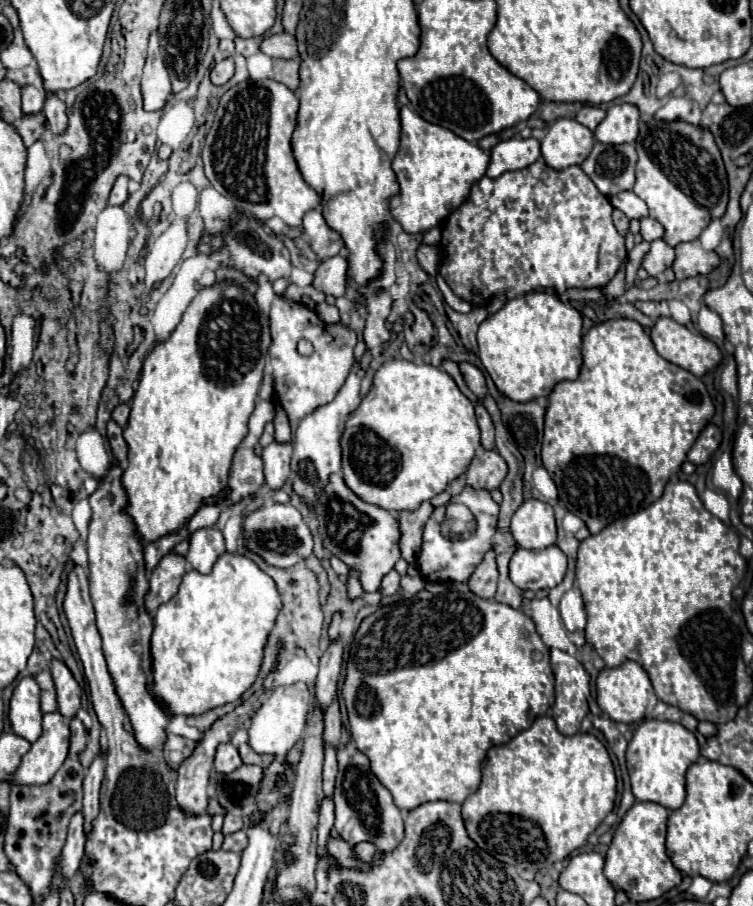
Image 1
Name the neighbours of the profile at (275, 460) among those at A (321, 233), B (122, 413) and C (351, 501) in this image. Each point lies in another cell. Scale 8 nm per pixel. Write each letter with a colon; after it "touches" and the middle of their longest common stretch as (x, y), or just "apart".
A: apart
B: apart
C: apart

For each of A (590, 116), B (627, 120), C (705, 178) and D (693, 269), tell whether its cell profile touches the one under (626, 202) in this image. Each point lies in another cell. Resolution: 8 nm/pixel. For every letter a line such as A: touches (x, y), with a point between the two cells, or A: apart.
A: apart
B: apart
C: touches (643, 201)
D: apart

